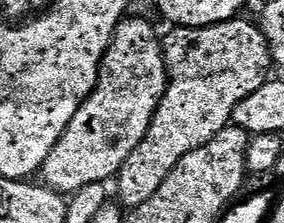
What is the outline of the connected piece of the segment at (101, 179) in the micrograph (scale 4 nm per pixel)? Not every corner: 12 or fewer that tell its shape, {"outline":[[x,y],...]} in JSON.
{"outline":[[124,18],[45,158],[60,194],[118,177],[167,89],[160,33]]}

